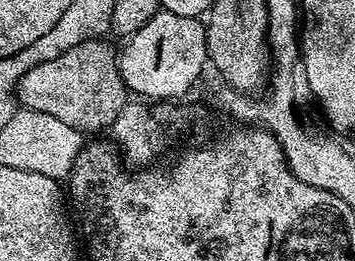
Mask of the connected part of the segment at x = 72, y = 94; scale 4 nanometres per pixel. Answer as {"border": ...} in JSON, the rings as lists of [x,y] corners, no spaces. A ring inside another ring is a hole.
{"border":[[[103,38],[81,42],[81,46],[73,46],[73,50],[65,50],[65,54],[61,54],[61,58],[41,62],[41,66],[35,66],[33,70],[29,70],[29,74],[25,74],[19,79],[18,103],[22,107],[37,110],[41,114],[53,114],[53,118],[65,122],[65,126],[73,126],[84,134],[99,132],[102,128],[110,129],[114,125],[115,119],[123,115],[128,107],[129,93],[119,73],[116,49],[111,49],[106,44],[107,42]]]}

